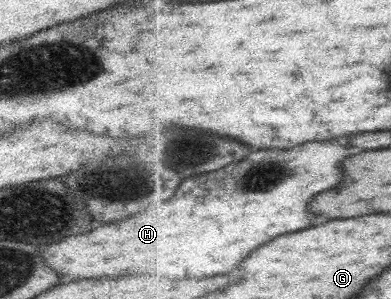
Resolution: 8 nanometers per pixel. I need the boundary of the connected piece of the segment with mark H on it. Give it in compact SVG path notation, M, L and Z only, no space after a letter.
M336 141L304 143L294 149L266 149L250 153L238 163L212 171L208 179L206 175L186 179L168 203L154 203L132 217L96 227L90 233L42 245L40 255L48 267L72 279L104 275L116 277L126 273L172 275L174 279L226 275L260 245L266 245L280 235L310 227L316 219L316 215L308 209L312 199L318 193L336 187L344 179L342 161L348 157L348 147Z

